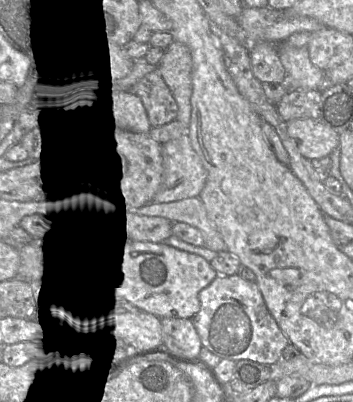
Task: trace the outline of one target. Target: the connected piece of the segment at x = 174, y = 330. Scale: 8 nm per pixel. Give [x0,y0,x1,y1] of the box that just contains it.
[163,318,202,360]

